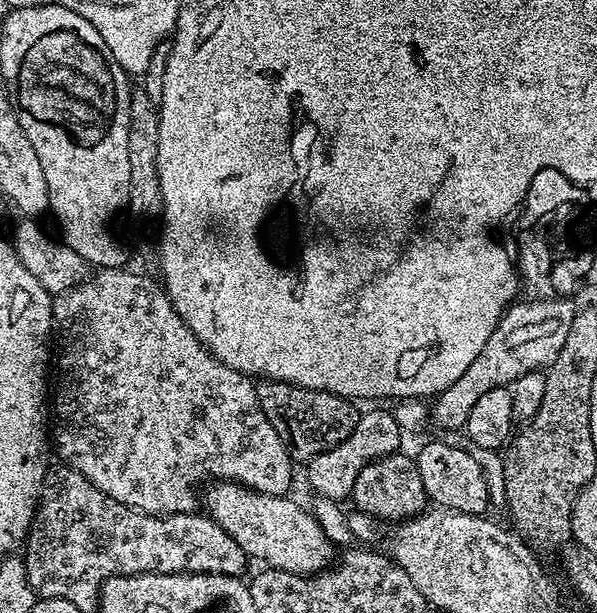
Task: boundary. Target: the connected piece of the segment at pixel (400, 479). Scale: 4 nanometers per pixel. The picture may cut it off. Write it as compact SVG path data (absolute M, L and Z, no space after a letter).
M400 450L394 452L392 456L382 456L380 460L365 466L361 474L357 474L357 482L353 482L349 500L350 503L355 503L354 507L358 511L379 522L382 520L402 522L420 515L428 507L425 482L421 482L421 470L417 470L415 456L411 454L406 456L405 452Z

